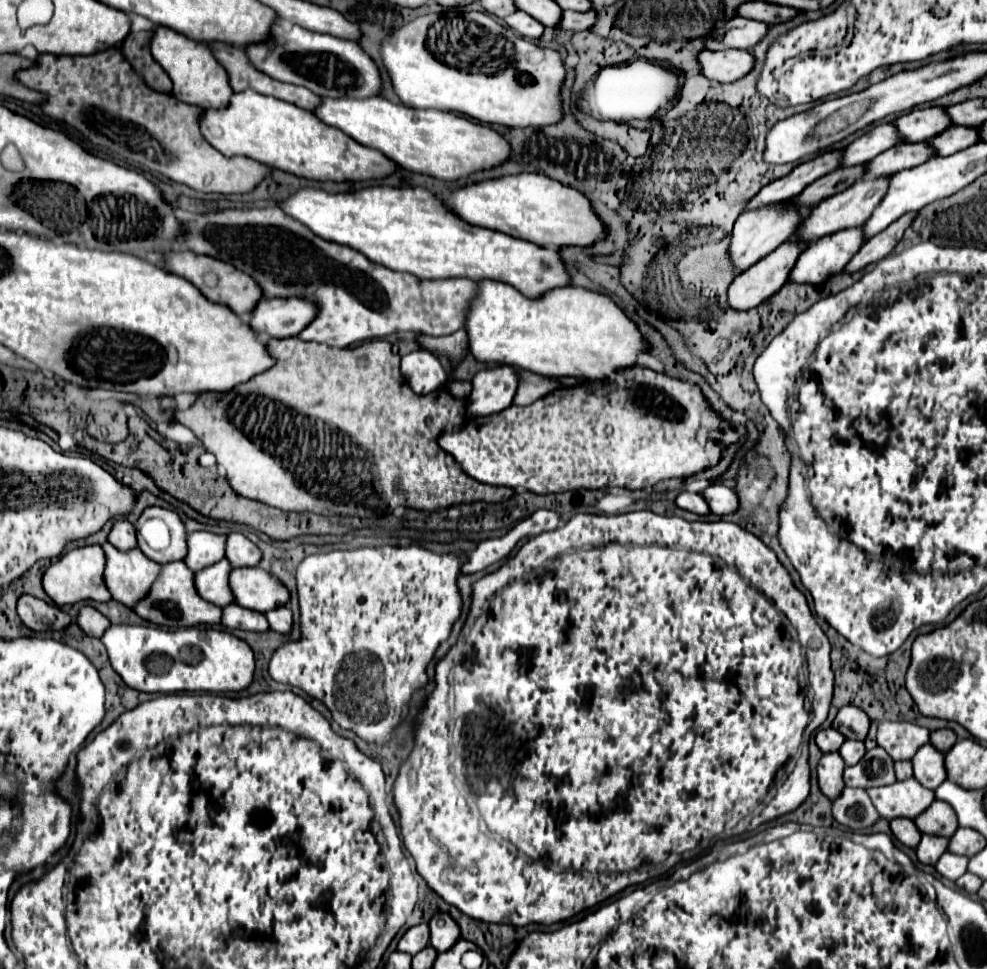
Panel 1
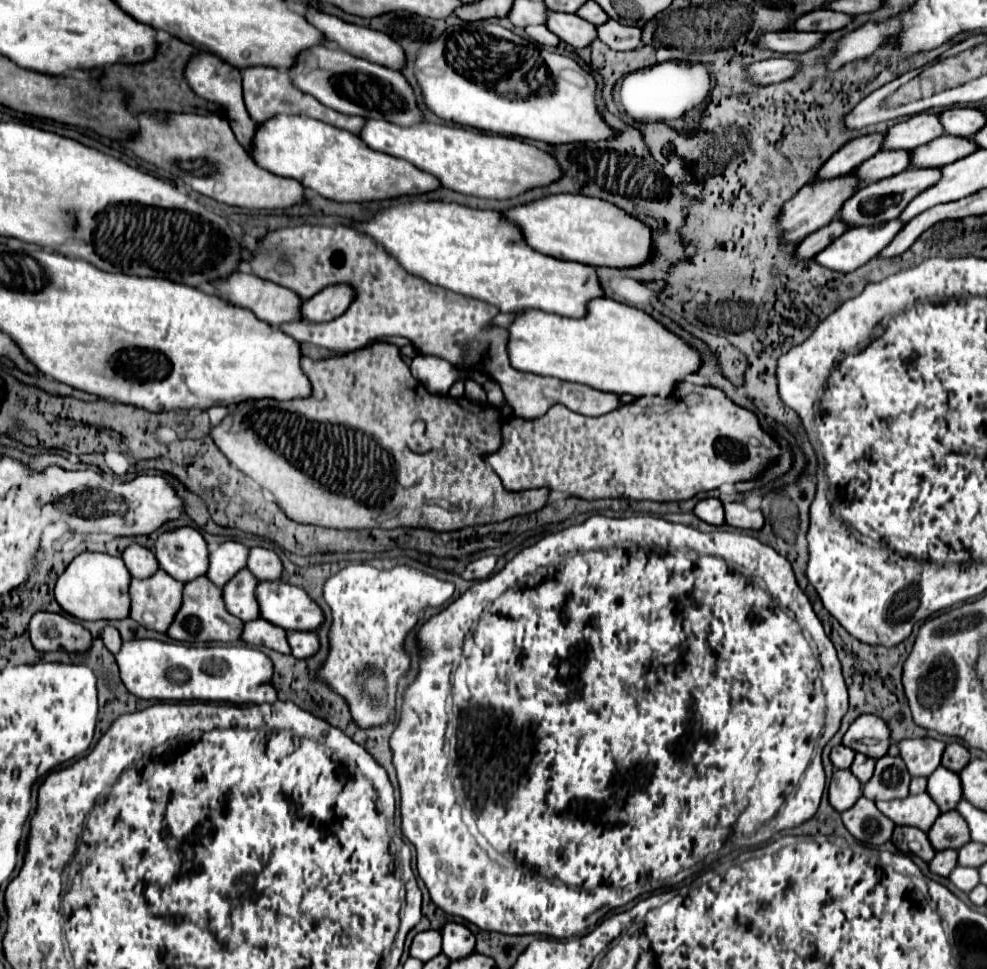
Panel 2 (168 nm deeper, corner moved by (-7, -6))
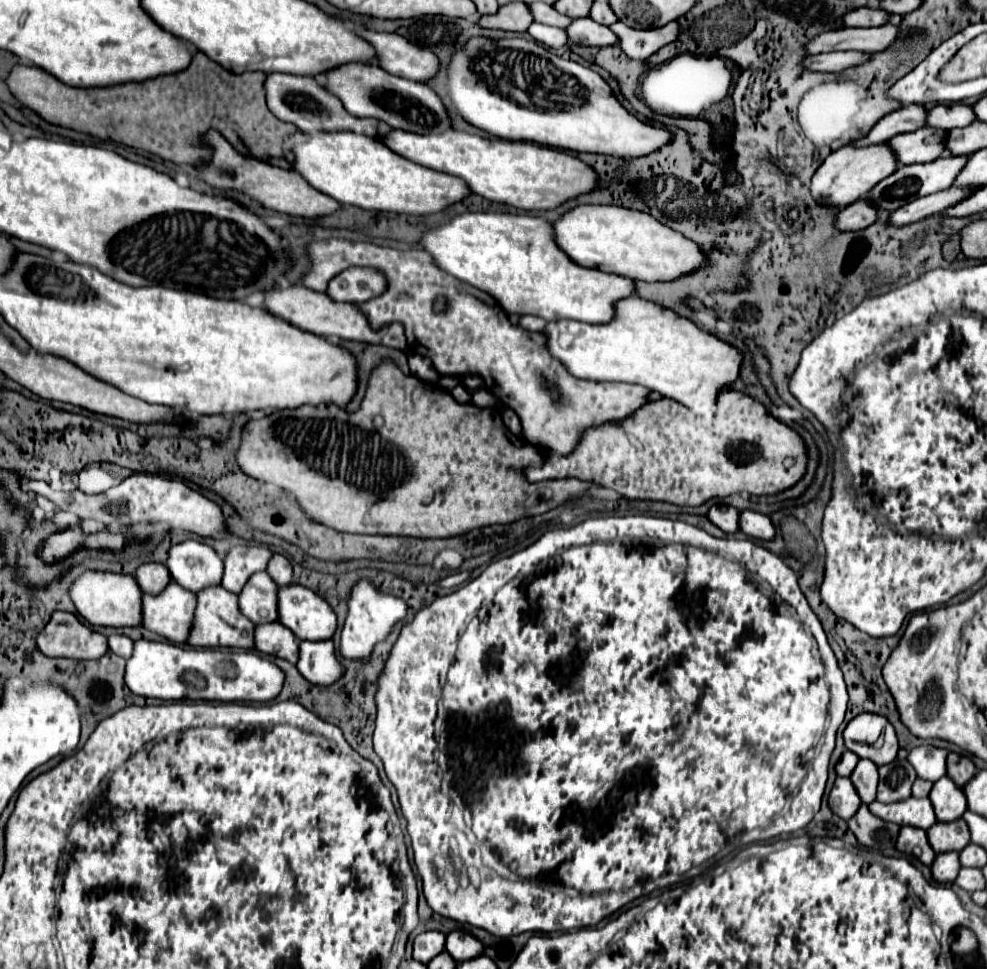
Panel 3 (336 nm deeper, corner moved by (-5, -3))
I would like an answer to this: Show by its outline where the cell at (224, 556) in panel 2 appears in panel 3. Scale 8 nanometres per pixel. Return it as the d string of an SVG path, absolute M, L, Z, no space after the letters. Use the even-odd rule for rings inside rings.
M233 547L225 557L225 575L221 585L231 593L239 593L253 573L265 571L269 557L273 557L273 553L267 547Z

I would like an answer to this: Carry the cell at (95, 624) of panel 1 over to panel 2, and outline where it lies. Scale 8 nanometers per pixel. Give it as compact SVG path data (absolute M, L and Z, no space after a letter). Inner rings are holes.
M111 624L103 628L103 632L101 632L101 640L103 640L105 646L109 648L109 652L113 652L113 654L119 652L119 648L121 648L121 636L119 636L117 628L113 628Z

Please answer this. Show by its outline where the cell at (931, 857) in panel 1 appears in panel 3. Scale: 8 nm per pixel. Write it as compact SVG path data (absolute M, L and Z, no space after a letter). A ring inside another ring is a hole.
M955 851L937 855L933 861L933 867L931 867L933 879L939 883L953 883L961 869L961 863L957 861L957 857L959 857L959 853L955 853Z

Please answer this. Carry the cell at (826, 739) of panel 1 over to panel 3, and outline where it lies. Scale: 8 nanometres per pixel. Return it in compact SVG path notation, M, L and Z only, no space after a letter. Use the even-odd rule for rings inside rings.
M845 751L845 753L843 753L843 757L841 757L841 761L835 765L837 775L841 775L841 777L849 777L849 775L853 773L853 769L855 769L857 761L859 761L859 757L857 757L855 753Z

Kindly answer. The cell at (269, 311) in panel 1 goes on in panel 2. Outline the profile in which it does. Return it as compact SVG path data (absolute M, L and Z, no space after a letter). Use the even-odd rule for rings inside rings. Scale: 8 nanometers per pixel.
M345 284L325 288L323 292L315 294L311 300L303 302L303 306L299 308L301 320L307 320L307 322L333 320L347 310L347 304L351 304L353 296L355 292Z

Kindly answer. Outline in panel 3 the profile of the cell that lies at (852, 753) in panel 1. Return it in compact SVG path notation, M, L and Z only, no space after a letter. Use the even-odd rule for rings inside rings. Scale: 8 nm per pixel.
M861 759L851 775L851 781L861 797L863 803L871 803L875 799L875 793L877 793L877 781L879 781L879 775L877 775L877 765L873 765L873 761L865 761Z

